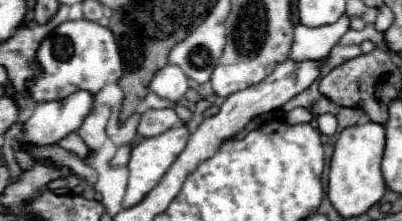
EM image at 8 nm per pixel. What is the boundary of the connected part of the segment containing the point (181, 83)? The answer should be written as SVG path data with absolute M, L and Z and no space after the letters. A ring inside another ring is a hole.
M168 64L162 70L158 70L158 74L152 78L148 88L154 94L158 94L160 98L178 102L188 90L188 78L186 78L186 74L182 72L180 66Z

